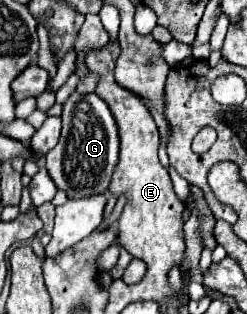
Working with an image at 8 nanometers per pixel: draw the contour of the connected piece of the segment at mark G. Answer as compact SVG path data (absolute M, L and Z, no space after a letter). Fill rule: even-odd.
M72 93L64 103L62 135L58 145L46 155L46 169L58 189L64 189L70 199L106 193L112 171L118 163L118 129L108 105L96 95Z

